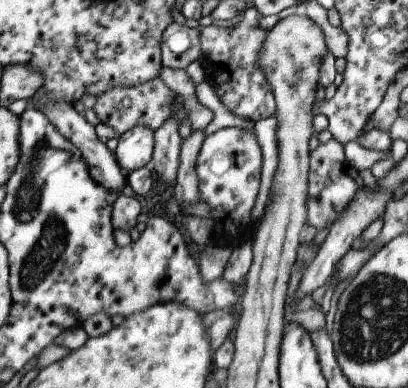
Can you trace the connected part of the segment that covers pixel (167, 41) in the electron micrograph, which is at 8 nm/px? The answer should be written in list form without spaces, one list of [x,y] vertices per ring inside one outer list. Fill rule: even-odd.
[[[174,22],[163,29],[159,49],[162,67],[171,69],[184,69],[192,61],[202,61],[204,51],[199,43],[199,31]]]

